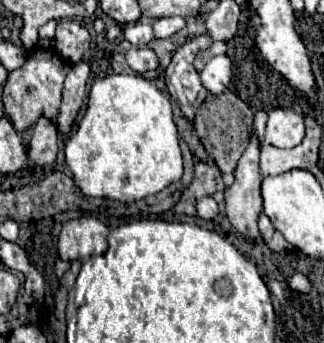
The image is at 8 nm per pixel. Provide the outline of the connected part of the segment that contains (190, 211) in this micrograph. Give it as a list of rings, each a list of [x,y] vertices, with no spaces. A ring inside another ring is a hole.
[[[196,161],[196,171],[194,171],[192,185],[182,193],[182,197],[174,205],[174,211],[184,213],[184,215],[196,215],[196,201],[200,197],[212,195],[214,191],[220,191],[222,187],[224,185],[222,185],[220,169],[214,163]]]

